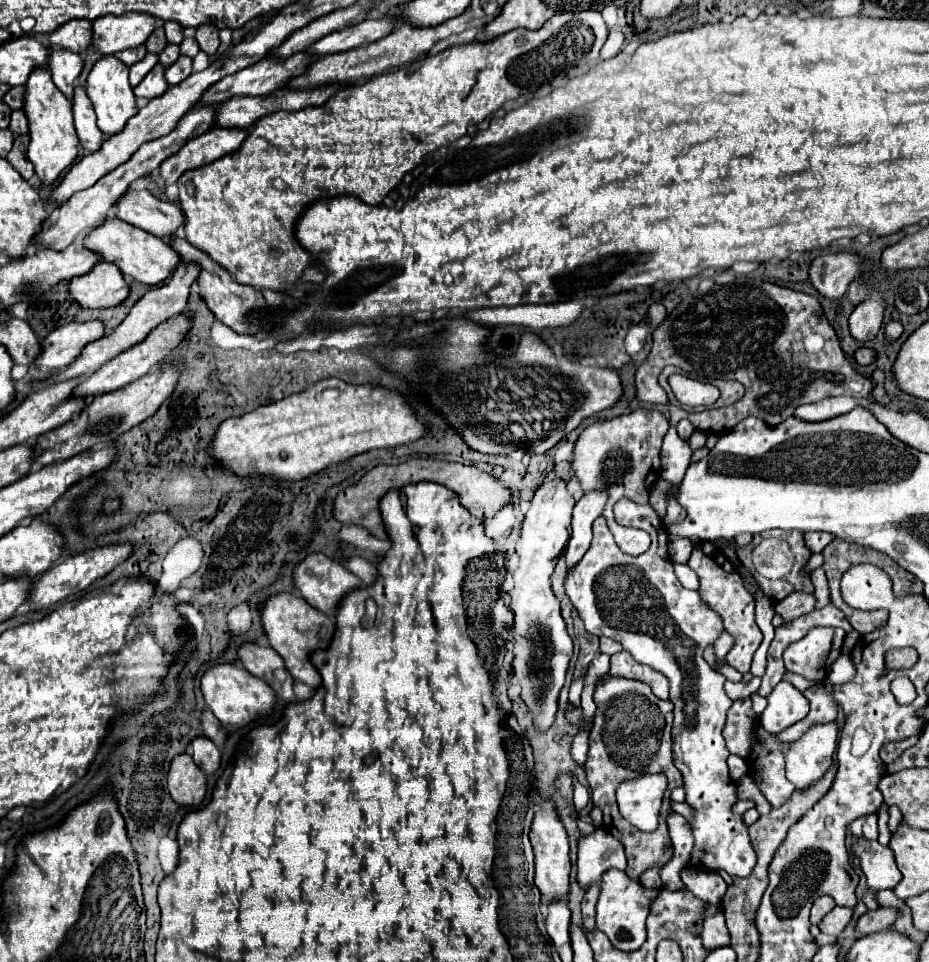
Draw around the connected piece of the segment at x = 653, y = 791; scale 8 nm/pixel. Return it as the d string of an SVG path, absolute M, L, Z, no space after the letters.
M643 774L621 782L617 788L617 804L623 818L643 832L653 832L657 828L665 786L665 774Z

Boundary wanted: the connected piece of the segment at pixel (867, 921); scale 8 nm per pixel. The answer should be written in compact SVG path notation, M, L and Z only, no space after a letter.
M877 908L877 910L871 910L871 912L865 912L855 928L859 930L859 936L867 936L867 934L873 934L873 932L883 932L885 928L893 926L893 920L897 918L897 912L891 910L891 908Z

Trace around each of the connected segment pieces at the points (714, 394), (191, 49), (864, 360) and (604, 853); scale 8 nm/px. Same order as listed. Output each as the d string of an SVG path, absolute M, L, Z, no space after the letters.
M673 374L669 378L669 384L675 398L687 406L713 406L715 400L719 398L719 390L715 386L691 380L681 374Z
M187 28L185 30L185 40L183 40L183 44L179 46L181 48L181 54L185 54L185 56L189 56L189 58L195 58L197 56L197 52L201 50L199 48L199 44L197 44L197 40L195 40L195 36L193 36L193 28Z
M859 348L859 350L855 352L855 360L857 360L857 364L861 364L861 366L869 366L869 364L875 360L875 356L877 356L877 352L871 350L871 348Z
M599 828L591 836L583 836L579 840L579 882L581 886L589 888L593 882L599 882L603 872L609 868L625 870L627 860L623 854L623 844L619 844L617 838L611 838L607 830Z

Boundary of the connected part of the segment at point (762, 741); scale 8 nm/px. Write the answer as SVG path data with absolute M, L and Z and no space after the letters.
M759 728L753 738L751 756L747 758L747 766L751 768L757 786L763 788L763 794L768 796L773 808L783 806L787 798L791 798L793 794L793 786L785 778L785 762L783 762L785 746L789 744L779 742L777 736L767 734L763 728Z

